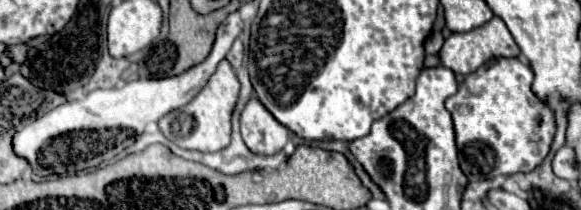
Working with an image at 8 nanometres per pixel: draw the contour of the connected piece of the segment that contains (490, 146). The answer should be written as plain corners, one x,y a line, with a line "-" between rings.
495,58
489,68
465,76
457,94
445,100
451,112
459,164
469,180
497,174
533,172
551,152
555,138
555,110
531,90
533,70
521,58

